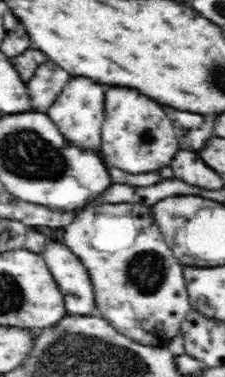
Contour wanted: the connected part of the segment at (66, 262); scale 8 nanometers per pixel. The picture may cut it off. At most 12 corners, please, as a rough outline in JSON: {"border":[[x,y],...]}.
{"border":[[62,242],[41,252],[70,315],[100,316],[88,269]]}

